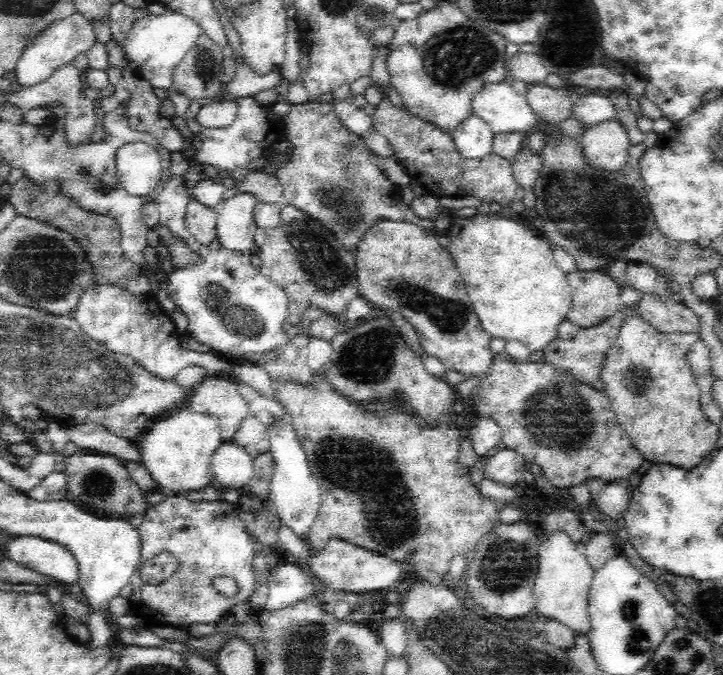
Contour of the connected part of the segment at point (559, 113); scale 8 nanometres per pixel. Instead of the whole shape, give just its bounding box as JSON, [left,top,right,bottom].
[526,84,572,124]

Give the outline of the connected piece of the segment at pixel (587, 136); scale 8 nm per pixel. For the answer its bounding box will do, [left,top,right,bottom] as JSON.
[580,120,632,172]

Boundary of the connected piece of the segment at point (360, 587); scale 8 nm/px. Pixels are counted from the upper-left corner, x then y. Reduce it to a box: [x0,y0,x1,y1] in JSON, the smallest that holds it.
[302,538,406,596]

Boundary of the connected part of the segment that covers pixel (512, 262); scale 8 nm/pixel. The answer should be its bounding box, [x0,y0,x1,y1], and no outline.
[446,212,572,354]

